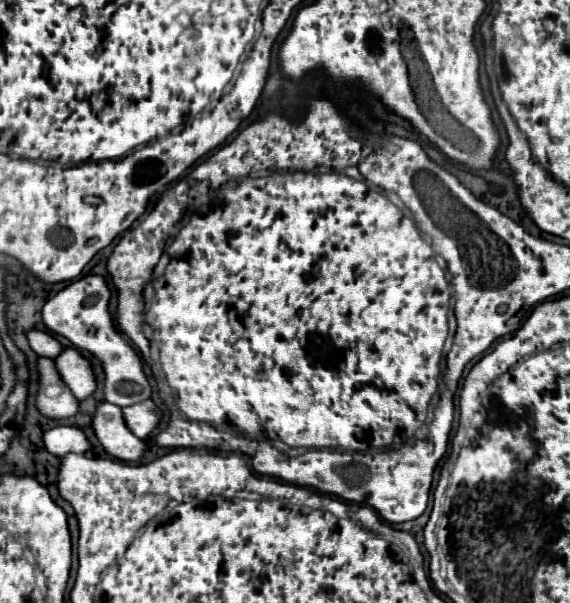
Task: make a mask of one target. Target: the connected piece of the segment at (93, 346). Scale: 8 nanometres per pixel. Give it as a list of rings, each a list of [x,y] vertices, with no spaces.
[[[84,276],[64,290],[60,290],[54,298],[50,298],[42,308],[42,320],[52,334],[68,338],[78,350],[92,352],[104,366],[106,384],[104,398],[110,404],[120,408],[144,402],[152,398],[152,386],[144,374],[144,366],[136,350],[128,344],[122,332],[116,326],[114,316],[110,314],[110,298],[112,292],[102,276]]]

